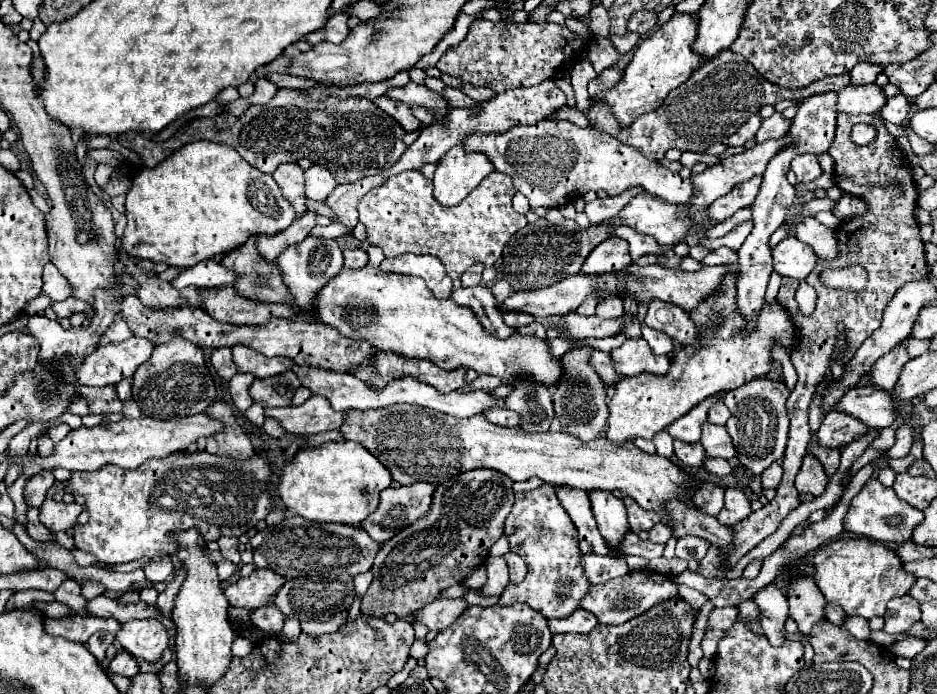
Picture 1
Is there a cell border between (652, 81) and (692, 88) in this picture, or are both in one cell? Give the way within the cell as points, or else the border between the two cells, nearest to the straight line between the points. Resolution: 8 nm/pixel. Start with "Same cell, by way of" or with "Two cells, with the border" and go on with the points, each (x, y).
Two cells, with the border (654, 110), (664, 103), (667, 95), (675, 87), (682, 85), (689, 79), (691, 73), (704, 63)

